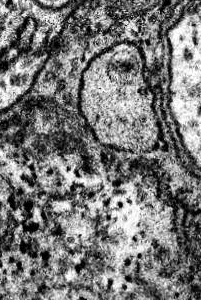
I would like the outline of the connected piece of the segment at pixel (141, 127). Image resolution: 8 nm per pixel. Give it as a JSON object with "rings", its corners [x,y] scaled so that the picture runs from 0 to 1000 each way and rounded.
{"rings":[[[602,140],[493,180],[443,213],[443,227],[413,240],[393,353],[433,420],[512,487],[662,507],[761,500],[781,487],[781,467],[801,460],[791,413],[692,413],[692,393],[711,393],[711,380],[731,380],[751,360],[741,333],[721,327],[731,293],[741,287],[711,253],[711,187],[672,147]]]}

